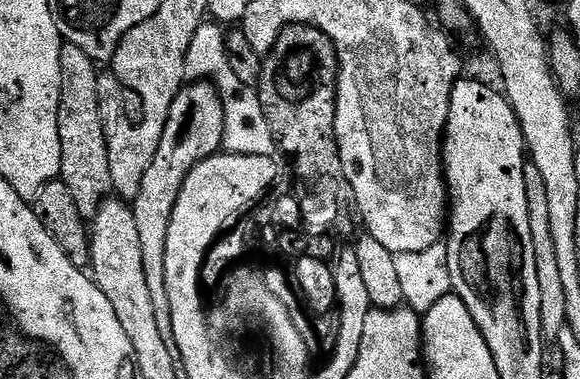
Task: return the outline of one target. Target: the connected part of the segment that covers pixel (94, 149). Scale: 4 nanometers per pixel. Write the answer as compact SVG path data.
M71 43L60 46L60 106L58 107L58 135L62 143L62 163L59 180L70 187L74 207L80 214L91 219L99 211L100 204L109 196L110 159L106 147L106 135L102 127L102 115L98 111L98 65Z

